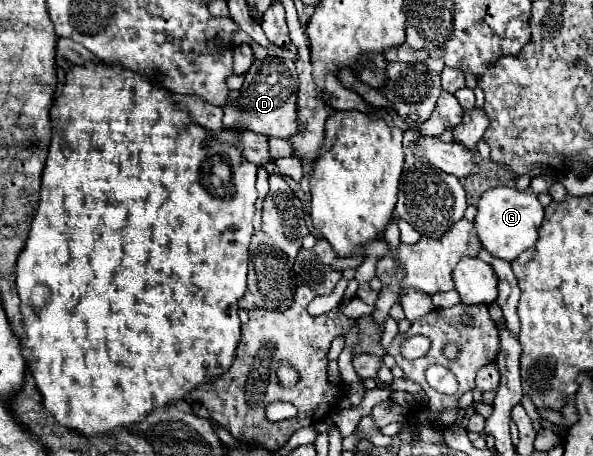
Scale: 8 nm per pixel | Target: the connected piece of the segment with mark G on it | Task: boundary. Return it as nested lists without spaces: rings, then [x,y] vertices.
[[[496,186],[482,194],[478,202],[478,214],[474,220],[474,228],[482,242],[482,248],[500,260],[512,262],[524,250],[532,248],[538,238],[538,226],[542,224],[544,208],[538,202],[534,192],[518,192],[510,186]]]

